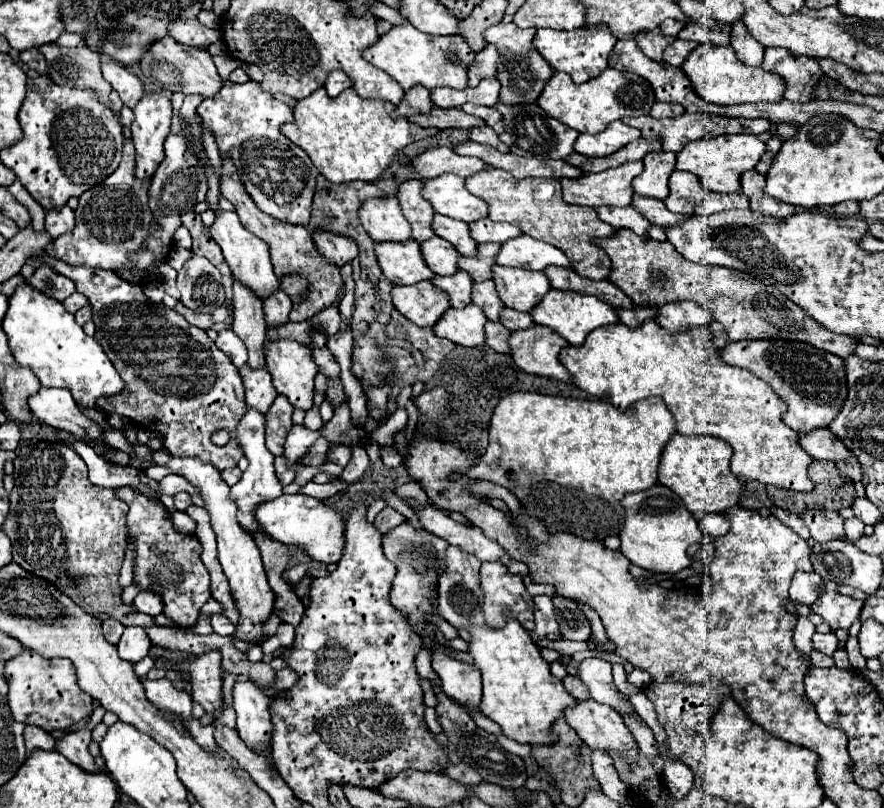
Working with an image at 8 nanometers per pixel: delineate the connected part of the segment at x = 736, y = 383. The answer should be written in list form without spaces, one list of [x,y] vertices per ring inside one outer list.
[[[645,321],[637,329],[629,329],[627,325],[617,323],[611,327],[599,327],[591,331],[583,347],[561,349],[559,359],[573,375],[573,381],[579,389],[587,391],[589,395],[601,401],[609,401],[619,411],[627,411],[637,401],[649,397],[661,397],[667,409],[675,415],[677,431],[681,435],[707,433],[727,441],[733,447],[731,471],[739,479],[743,477],[745,481],[759,481],[765,485],[771,483],[775,487],[803,491],[803,493],[815,489],[815,483],[811,483],[811,477],[807,475],[813,459],[799,447],[799,435],[793,433],[781,419],[783,411],[787,411],[787,405],[771,391],[771,387],[767,387],[767,383],[757,379],[749,371],[723,363],[721,353],[715,347],[711,331],[707,327],[695,327],[685,333],[671,335],[655,321]]]

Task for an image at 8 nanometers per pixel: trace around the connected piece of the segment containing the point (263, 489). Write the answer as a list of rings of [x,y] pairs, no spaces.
[[[251,407],[247,409],[247,413],[243,415],[243,419],[237,425],[237,443],[243,449],[243,453],[245,453],[245,457],[249,461],[249,467],[243,473],[241,481],[231,487],[231,499],[237,503],[237,521],[241,523],[241,527],[245,531],[259,531],[259,525],[257,525],[257,521],[253,517],[253,509],[263,501],[275,499],[283,491],[283,487],[281,487],[281,483],[279,483],[279,479],[275,475],[275,467],[273,467],[275,457],[265,447],[265,415],[263,413],[255,411]]]

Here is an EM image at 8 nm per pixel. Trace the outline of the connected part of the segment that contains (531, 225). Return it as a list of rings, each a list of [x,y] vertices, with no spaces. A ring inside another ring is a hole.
[[[491,169],[467,177],[465,185],[473,195],[487,201],[491,221],[505,221],[517,225],[523,233],[555,245],[571,259],[571,269],[575,269],[581,277],[587,277],[591,281],[609,279],[613,271],[611,261],[607,253],[595,243],[595,239],[611,237],[615,229],[597,219],[595,209],[565,203],[561,199],[561,183],[557,179],[515,179],[503,169]]]

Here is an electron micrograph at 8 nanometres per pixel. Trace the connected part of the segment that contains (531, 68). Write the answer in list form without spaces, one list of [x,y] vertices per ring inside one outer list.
[[[499,23],[485,31],[487,43],[493,43],[501,53],[499,71],[497,71],[497,79],[501,83],[501,95],[499,95],[501,103],[507,103],[507,105],[535,103],[543,93],[547,79],[551,79],[553,75],[553,67],[533,47],[531,43],[533,35],[535,35],[535,29],[519,29],[515,23]]]

